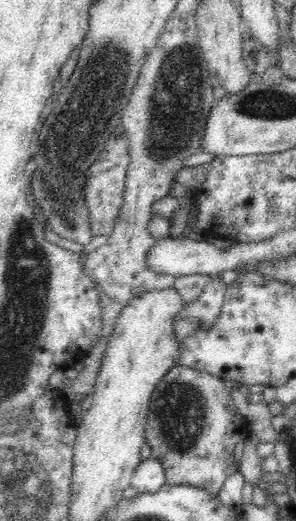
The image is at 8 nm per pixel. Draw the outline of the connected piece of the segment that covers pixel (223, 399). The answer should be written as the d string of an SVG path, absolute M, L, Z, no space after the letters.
M176 364L168 369L152 390L144 426L145 443L150 446L151 457L161 463L166 484L193 485L218 495L226 479L236 472L234 449L239 438L236 433L239 433L244 421L230 399L221 377Z

